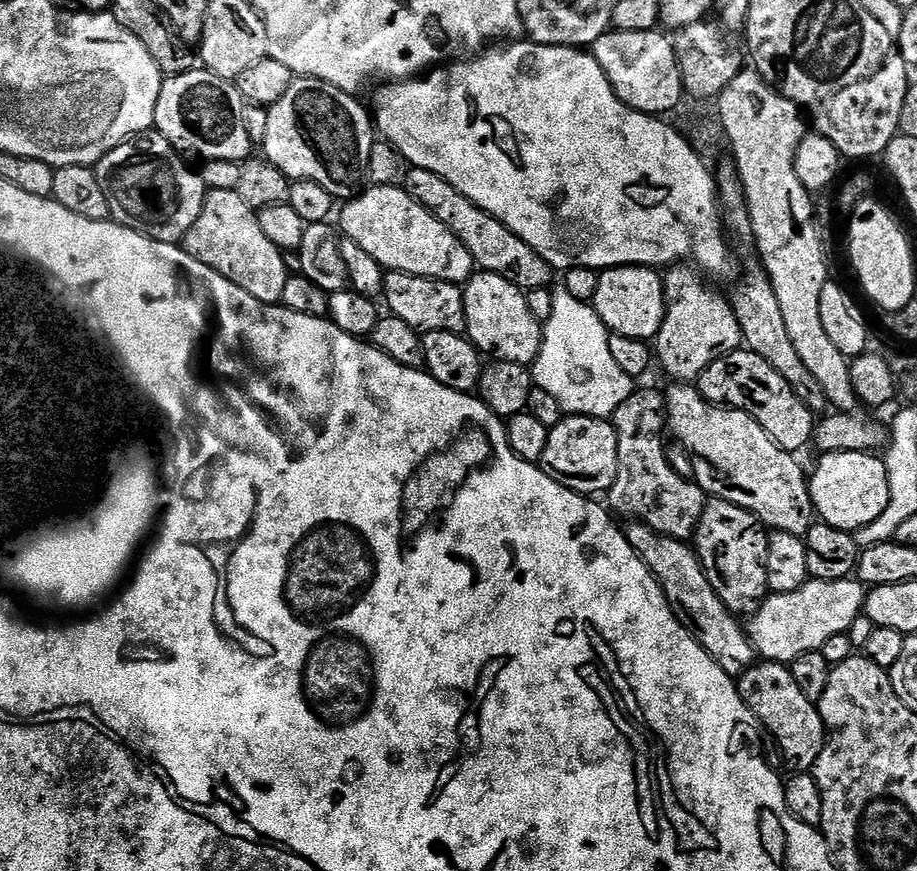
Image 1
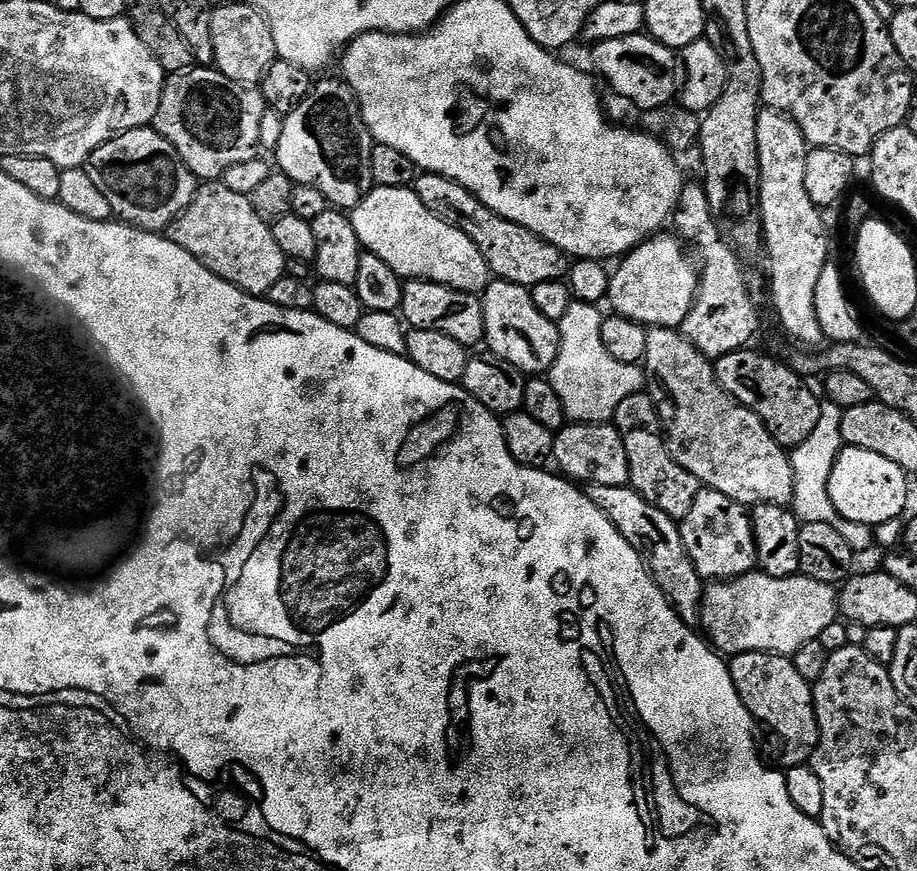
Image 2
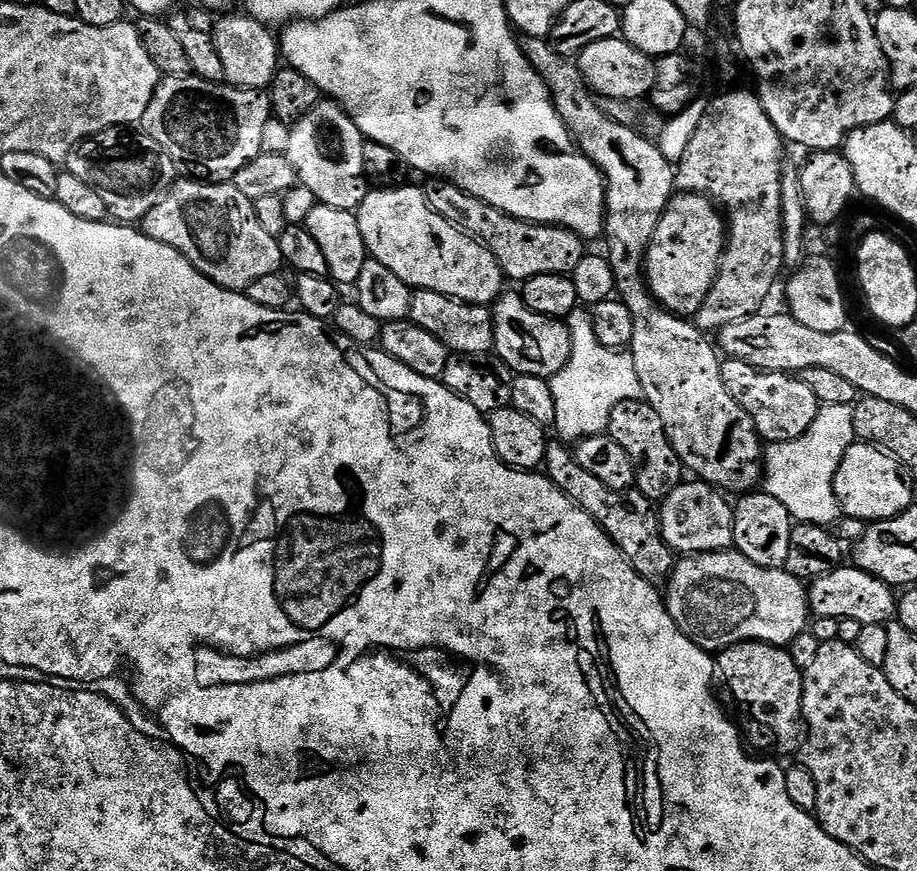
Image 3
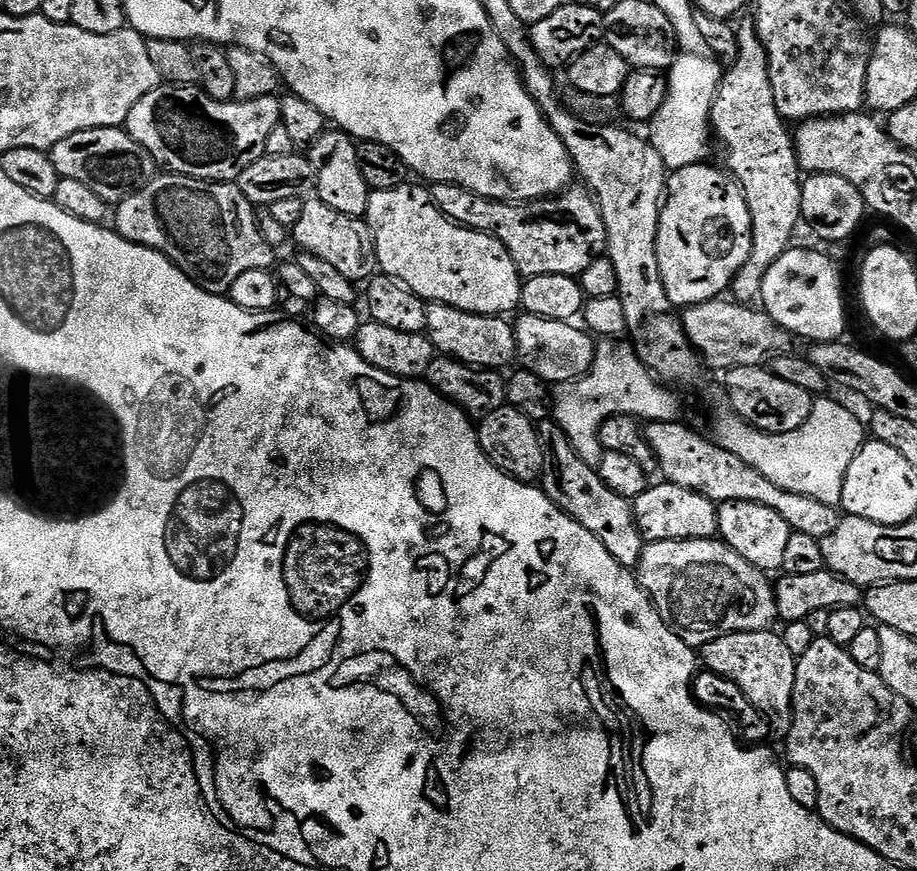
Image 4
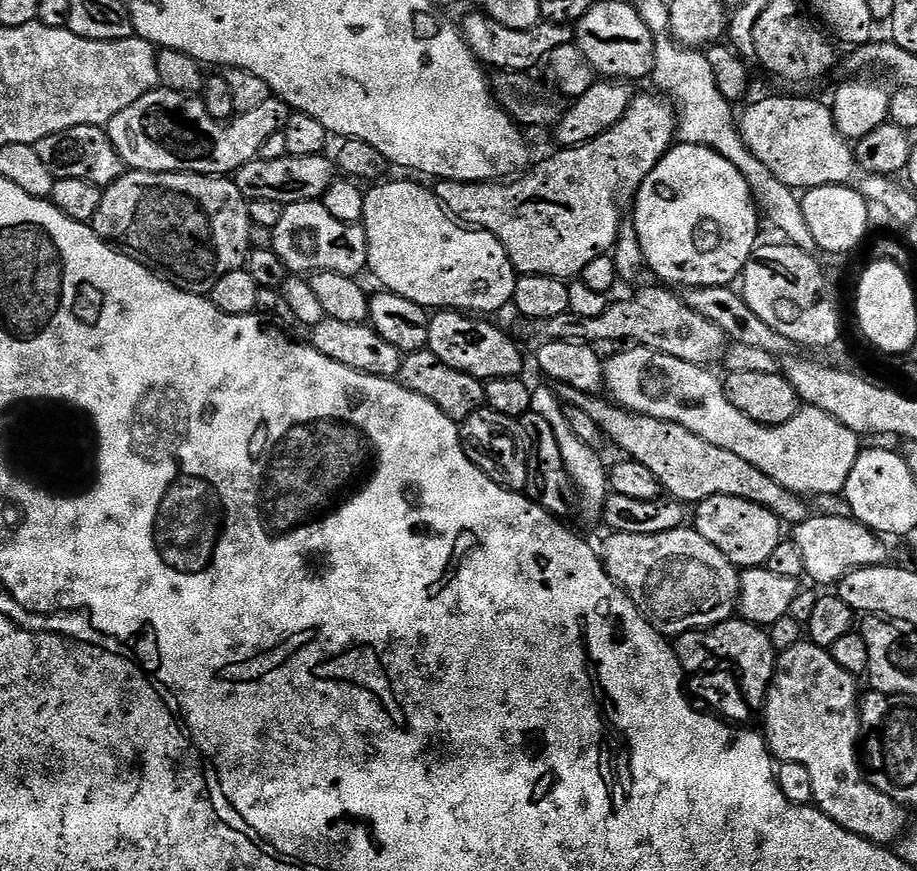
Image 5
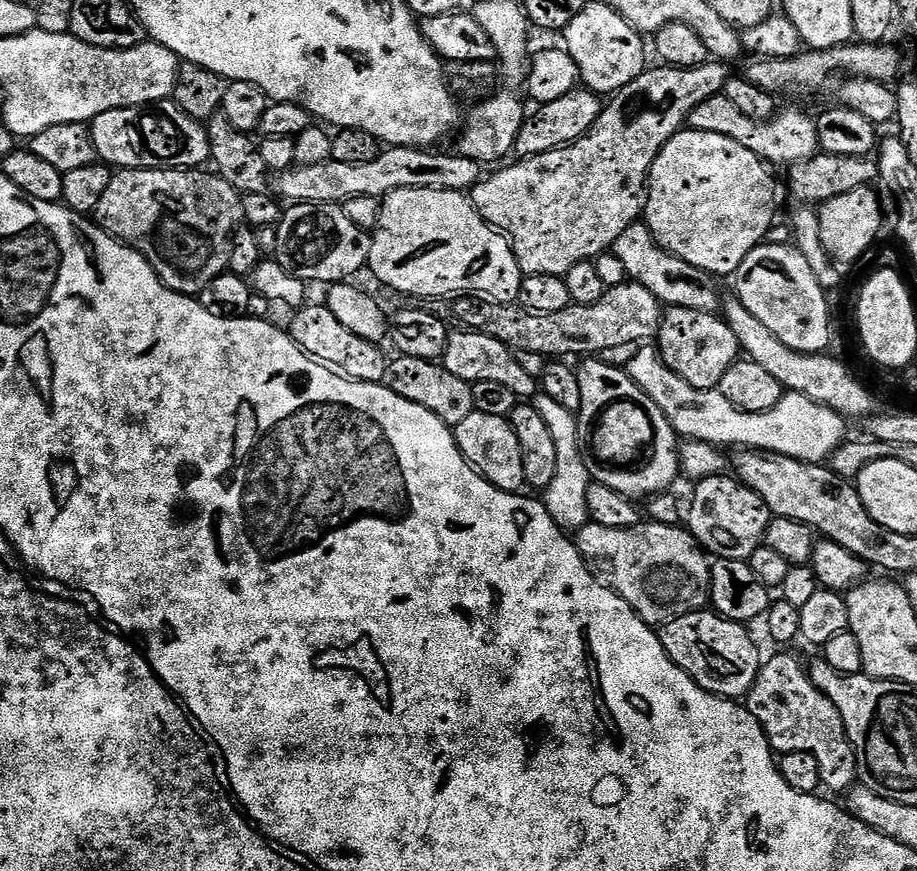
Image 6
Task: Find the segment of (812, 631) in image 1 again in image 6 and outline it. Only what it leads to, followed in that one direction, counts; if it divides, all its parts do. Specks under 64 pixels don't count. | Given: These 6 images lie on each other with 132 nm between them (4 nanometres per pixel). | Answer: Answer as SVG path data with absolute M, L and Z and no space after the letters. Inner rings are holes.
M589 522L575 533L574 543L589 572L609 590L618 593L650 625L663 626L674 618L682 618L682 614L699 612L709 607L712 573L710 556L687 527L641 522L626 530L610 530L610 526Z

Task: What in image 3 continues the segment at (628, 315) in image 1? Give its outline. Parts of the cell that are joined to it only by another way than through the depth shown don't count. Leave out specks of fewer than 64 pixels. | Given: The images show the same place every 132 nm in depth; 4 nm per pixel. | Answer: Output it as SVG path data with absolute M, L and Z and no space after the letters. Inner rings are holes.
M695 192L673 195L646 257L646 283L655 300L681 318L695 317L716 280L725 243L725 217L709 197Z

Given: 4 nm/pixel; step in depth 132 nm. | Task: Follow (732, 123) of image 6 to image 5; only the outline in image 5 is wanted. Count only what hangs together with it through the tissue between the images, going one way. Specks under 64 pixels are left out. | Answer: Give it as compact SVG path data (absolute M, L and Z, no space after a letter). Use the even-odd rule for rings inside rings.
M768 96L765 100L756 100L744 113L739 113L738 127L740 137L746 146L782 182L787 188L793 190L815 190L818 186L831 184L853 183L856 175L861 175L862 169L856 163L856 150L847 137L840 132L834 118L832 109L827 103L820 100L811 100L808 96Z

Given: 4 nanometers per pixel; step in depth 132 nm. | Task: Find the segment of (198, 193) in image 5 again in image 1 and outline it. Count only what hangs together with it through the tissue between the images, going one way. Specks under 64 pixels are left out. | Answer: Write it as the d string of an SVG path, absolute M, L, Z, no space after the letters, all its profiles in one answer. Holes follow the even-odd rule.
M211 190L205 195L202 214L198 214L198 222L190 226L190 230L182 241L184 251L190 253L202 266L210 266L218 274L222 274L234 286L246 290L258 302L263 304L280 304L282 290L286 290L286 282L290 269L284 259L285 253L270 238L266 238L262 226L258 226L257 209L246 206L238 193L230 190Z

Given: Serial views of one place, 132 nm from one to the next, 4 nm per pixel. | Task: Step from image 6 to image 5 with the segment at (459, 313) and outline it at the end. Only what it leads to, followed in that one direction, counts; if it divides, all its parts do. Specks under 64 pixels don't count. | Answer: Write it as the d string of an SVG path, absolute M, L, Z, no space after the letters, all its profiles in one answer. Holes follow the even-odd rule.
M656 286L660 288L648 288L645 292L637 294L633 300L620 300L609 303L608 309L600 314L598 318L582 318L573 312L566 314L558 314L558 318L550 318L549 320L533 320L530 328L536 336L541 336L541 341L549 340L565 340L571 344L590 344L593 346L601 346L607 340L628 340L624 342L635 342L637 345L645 348L653 348L655 352L662 354L670 354L674 358L682 358L682 362L690 362L701 366L716 366L716 364L725 359L726 353L730 348L728 335L714 324L710 318L706 318L702 314L698 314L698 310L690 310L690 306L686 306L683 295L675 296L673 289L668 286Z

